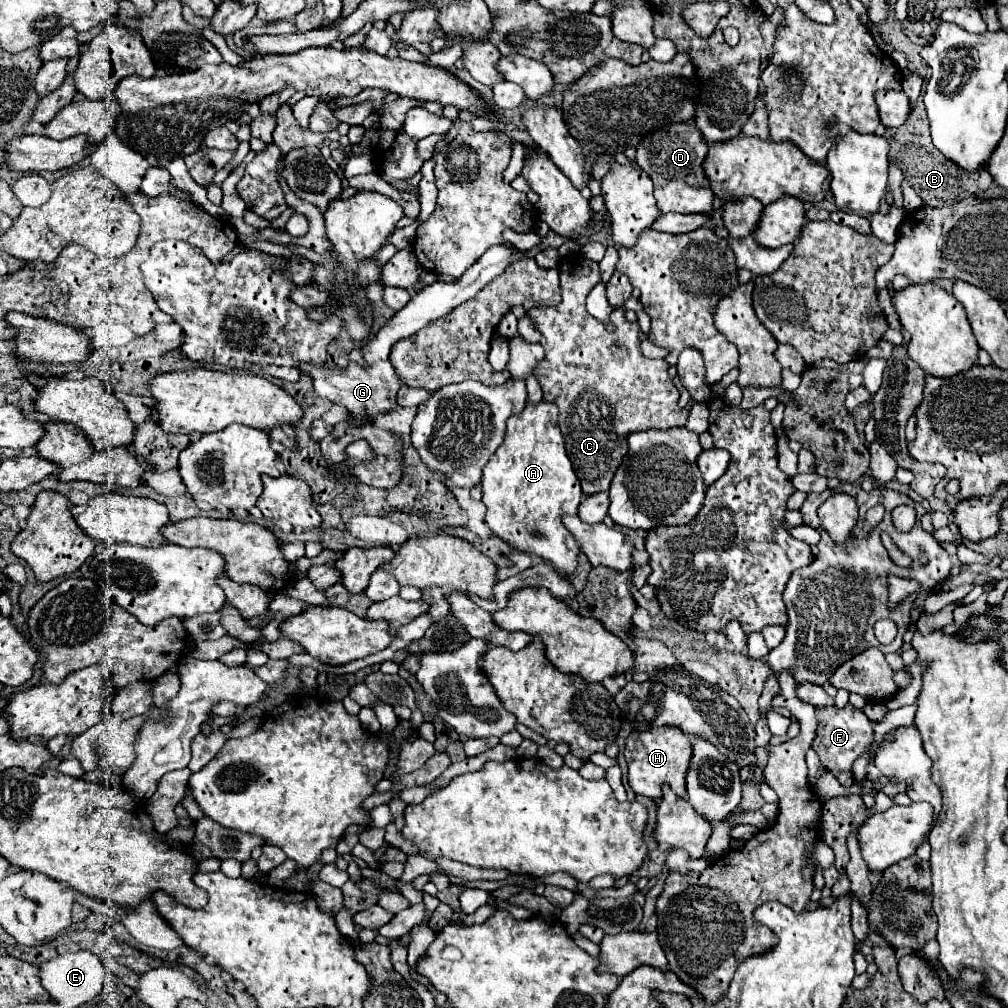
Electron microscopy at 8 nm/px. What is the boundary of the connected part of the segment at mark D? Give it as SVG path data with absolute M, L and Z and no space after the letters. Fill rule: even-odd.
M675 122L663 126L655 132L645 134L637 144L635 162L643 172L647 172L655 184L655 200L663 214L707 214L711 212L713 192L709 188L709 180L703 170L703 162L707 156L707 142L693 122Z

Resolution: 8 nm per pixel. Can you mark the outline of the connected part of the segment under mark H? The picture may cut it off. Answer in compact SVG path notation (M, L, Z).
M663 726L651 732L629 734L625 744L625 760L629 764L629 784L635 794L659 800L661 786L669 784L677 796L685 794L685 774L689 768L689 758L693 754L693 740L691 736L683 734L673 726Z

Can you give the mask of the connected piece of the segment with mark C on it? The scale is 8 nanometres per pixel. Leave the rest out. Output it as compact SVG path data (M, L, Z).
M575 252L569 256L563 256L559 260L559 280L561 280L561 304L552 307L535 306L527 312L531 318L531 324L541 334L541 346L545 348L543 362L533 370L541 390L543 398L551 400L559 408L559 428L565 438L565 448L569 454L569 460L575 466L577 478L581 482L583 494L591 496L595 492L609 490L611 478L615 470L619 468L625 452L627 452L627 436L631 432L639 430L667 430L667 428L681 428L687 422L687 410L681 410L677 406L679 390L669 380L669 364L663 358L649 360L639 350L639 326L637 322L625 320L625 310L616 308L610 315L610 321L615 330L607 332L605 324L595 320L585 310L585 298L591 292L591 288L599 282L599 264L585 258L583 254Z

